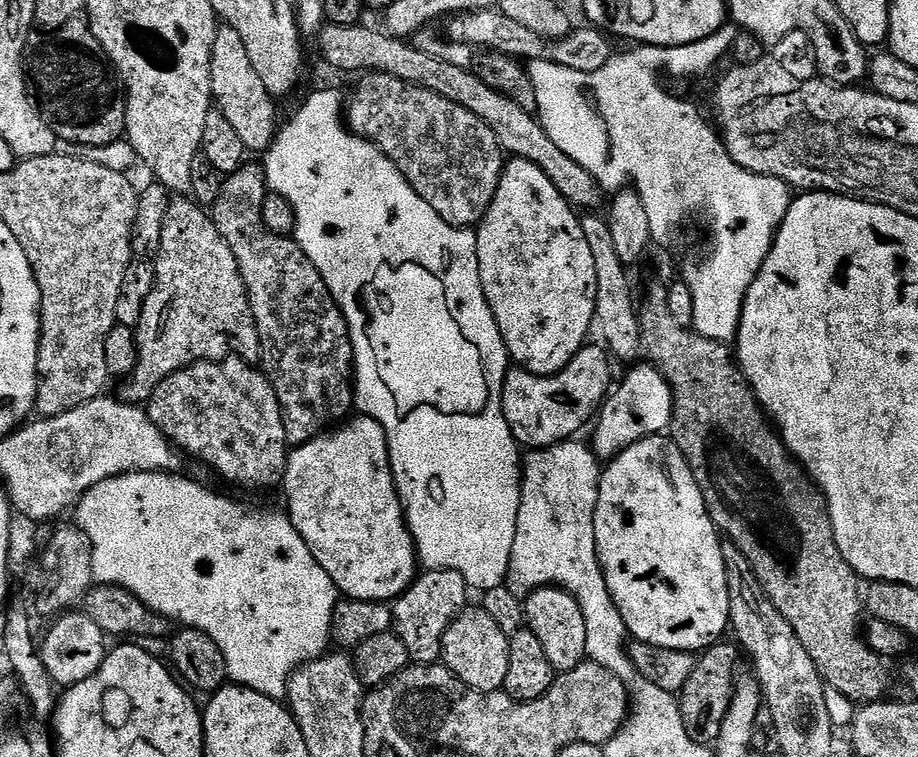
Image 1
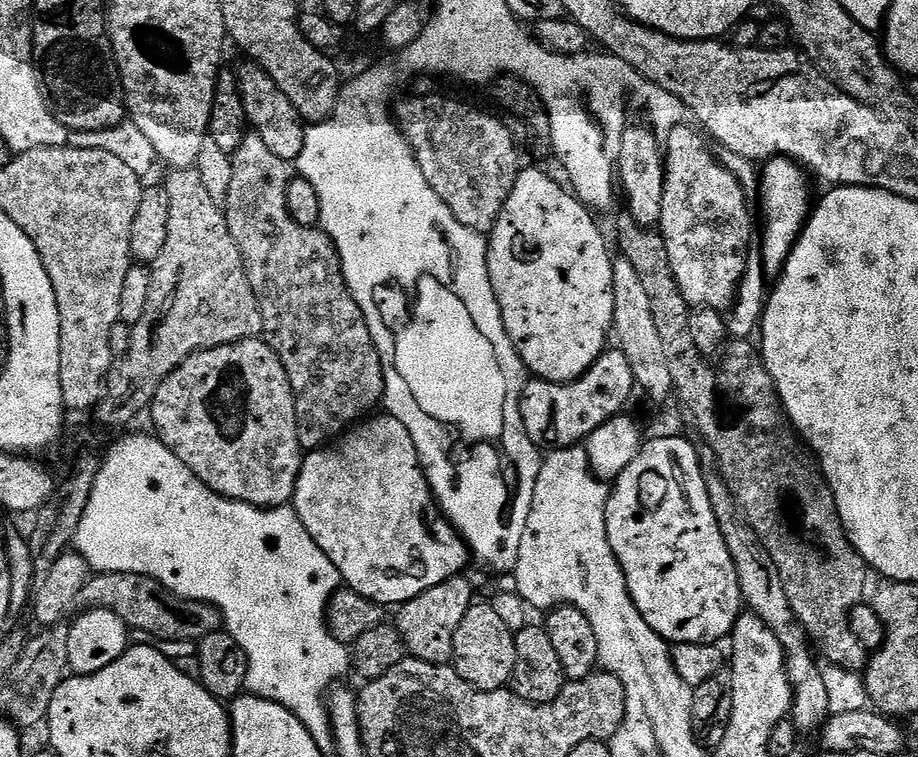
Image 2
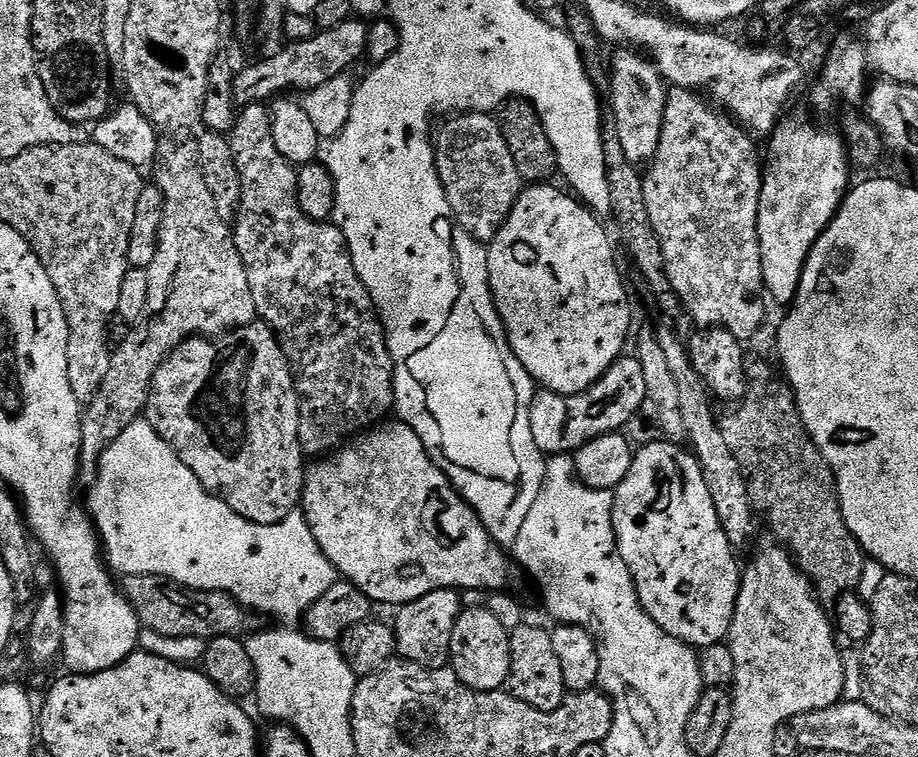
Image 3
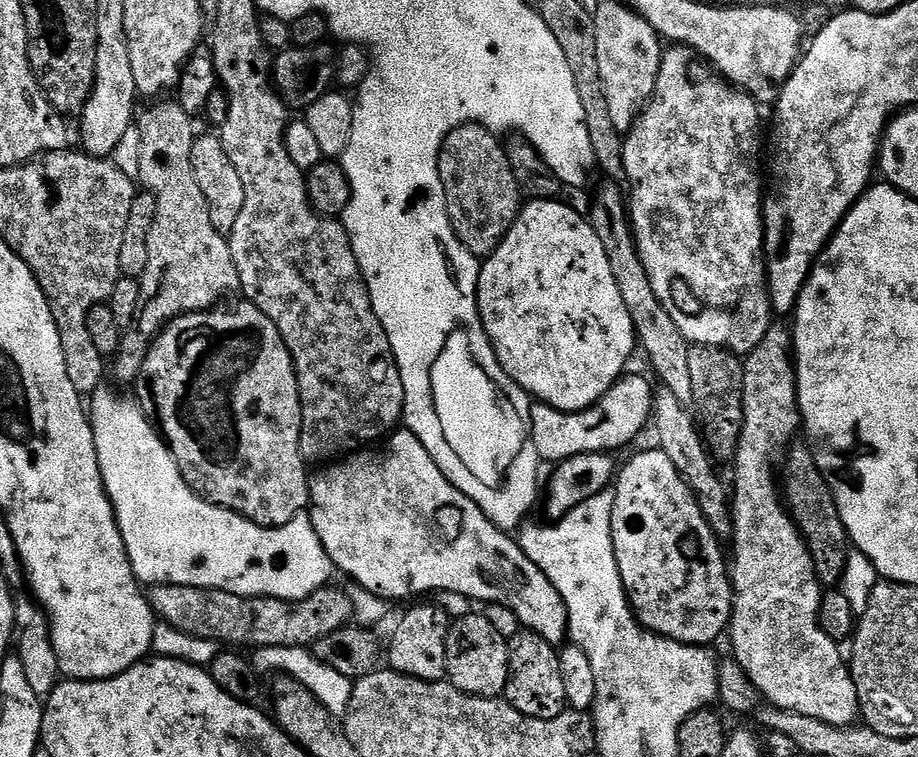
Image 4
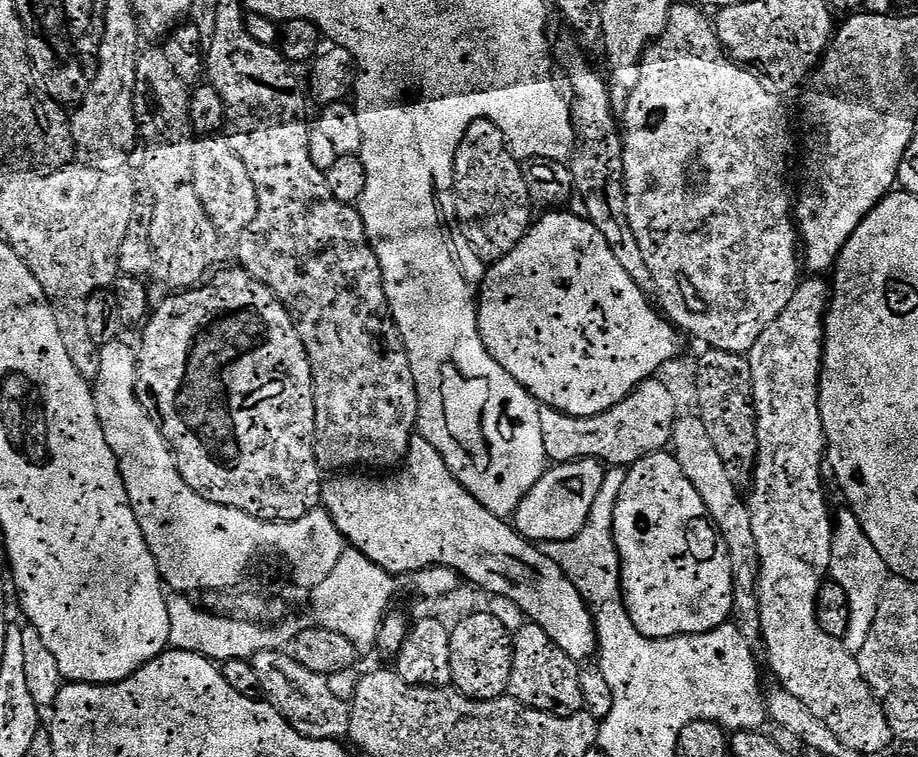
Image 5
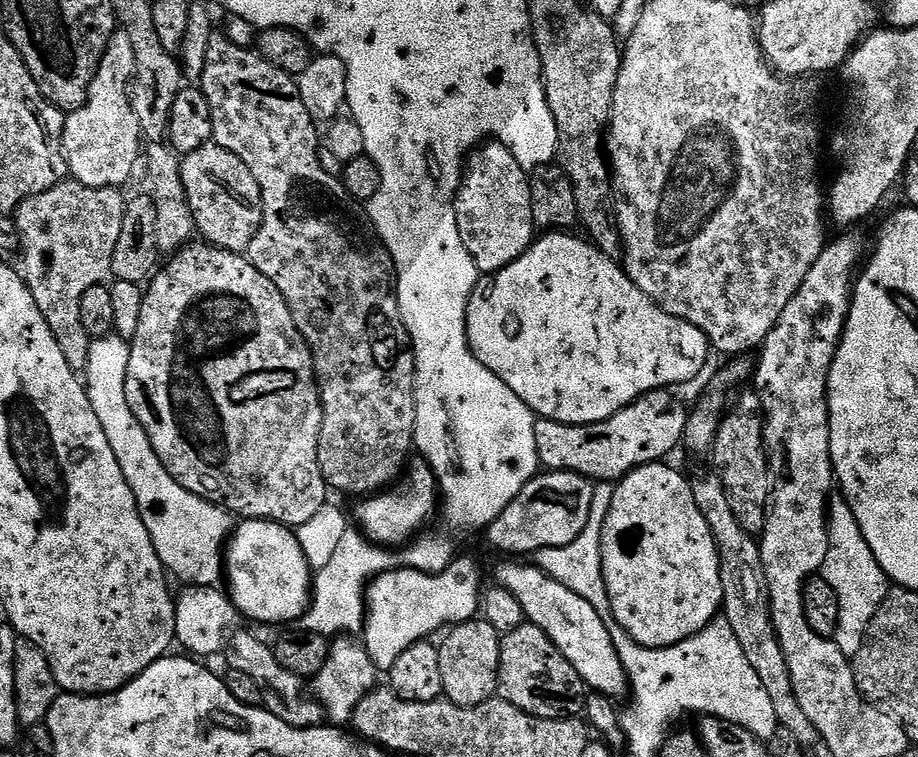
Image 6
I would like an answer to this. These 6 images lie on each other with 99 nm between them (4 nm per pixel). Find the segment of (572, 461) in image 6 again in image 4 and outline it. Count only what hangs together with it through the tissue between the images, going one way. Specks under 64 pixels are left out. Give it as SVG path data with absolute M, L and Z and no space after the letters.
M625 374L597 404L592 404L581 412L560 412L557 408L551 408L549 404L533 403L532 420L530 416L530 442L536 448L541 461L559 462L574 458L578 454L590 454L591 452L616 454L619 448L626 447L644 427L646 429L649 427L654 407L653 381L649 380L644 376Z

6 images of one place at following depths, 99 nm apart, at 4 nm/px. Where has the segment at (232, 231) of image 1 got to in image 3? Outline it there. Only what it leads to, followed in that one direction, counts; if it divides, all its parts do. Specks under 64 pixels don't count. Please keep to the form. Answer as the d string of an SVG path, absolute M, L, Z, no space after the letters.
M263 103L247 105L237 115L236 123L230 133L230 145L233 162L235 162L237 172L240 175L240 204L234 219L232 241L236 244L242 266L246 270L246 278L248 279L250 294L254 298L256 315L261 321L269 325L276 339L279 340L280 348L284 351L295 377L296 393L300 399L298 438L304 455L308 458L320 458L341 447L349 438L355 437L357 434L363 434L369 428L375 428L377 424L387 417L384 415L388 411L390 413L393 411L396 402L396 391L394 390L392 355L388 349L388 337L384 334L384 325L372 303L366 286L358 278L358 274L354 270L354 262L351 254L348 253L348 243L342 234L342 230L337 228L335 223L311 220L306 218L306 214L302 214L302 210L296 201L297 169L289 164L286 158L282 158L282 154L278 154L278 146L274 146L274 138L272 137L272 117L269 109Z

